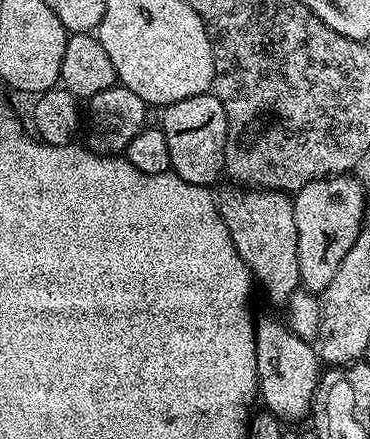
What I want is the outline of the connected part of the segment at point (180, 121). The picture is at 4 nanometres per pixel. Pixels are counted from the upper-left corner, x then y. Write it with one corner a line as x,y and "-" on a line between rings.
212,94
183,98
183,102
175,102
164,109
159,121
162,134
167,138
167,150
171,153
171,170
183,182
213,186
225,172
225,147
229,137
229,119
223,110
223,102

